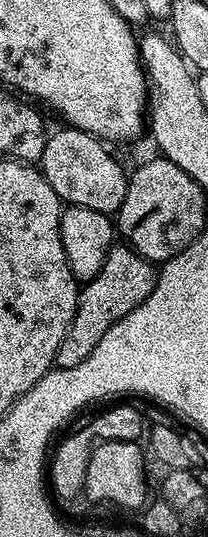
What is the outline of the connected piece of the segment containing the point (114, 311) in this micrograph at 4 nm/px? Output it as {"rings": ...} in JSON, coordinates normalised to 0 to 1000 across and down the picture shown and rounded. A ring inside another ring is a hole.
{"rings":[[[548,454],[476,512],[457,512],[385,533],[351,600],[303,639],[284,639],[269,685],[327,691],[341,683],[394,680],[399,669],[447,663],[457,646],[486,637],[495,624],[524,618],[529,609],[563,605],[572,594],[635,587],[702,561],[707,549],[726,549],[755,525],[755,512],[760,503],[740,488],[702,486],[644,464],[620,462],[615,454]]]}

